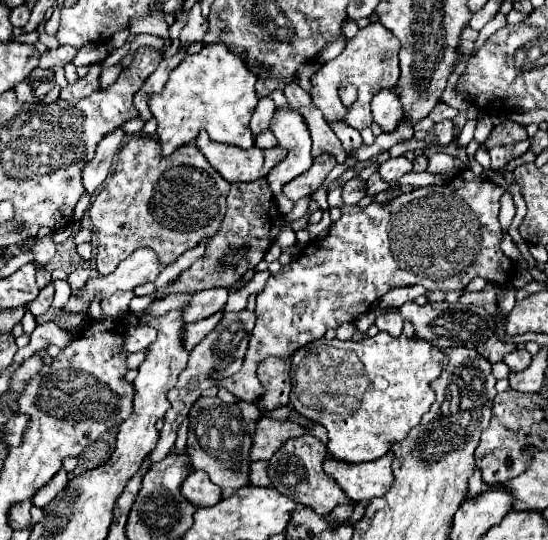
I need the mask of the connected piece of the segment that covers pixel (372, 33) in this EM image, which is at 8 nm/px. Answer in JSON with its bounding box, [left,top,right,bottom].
[311,21,401,129]

